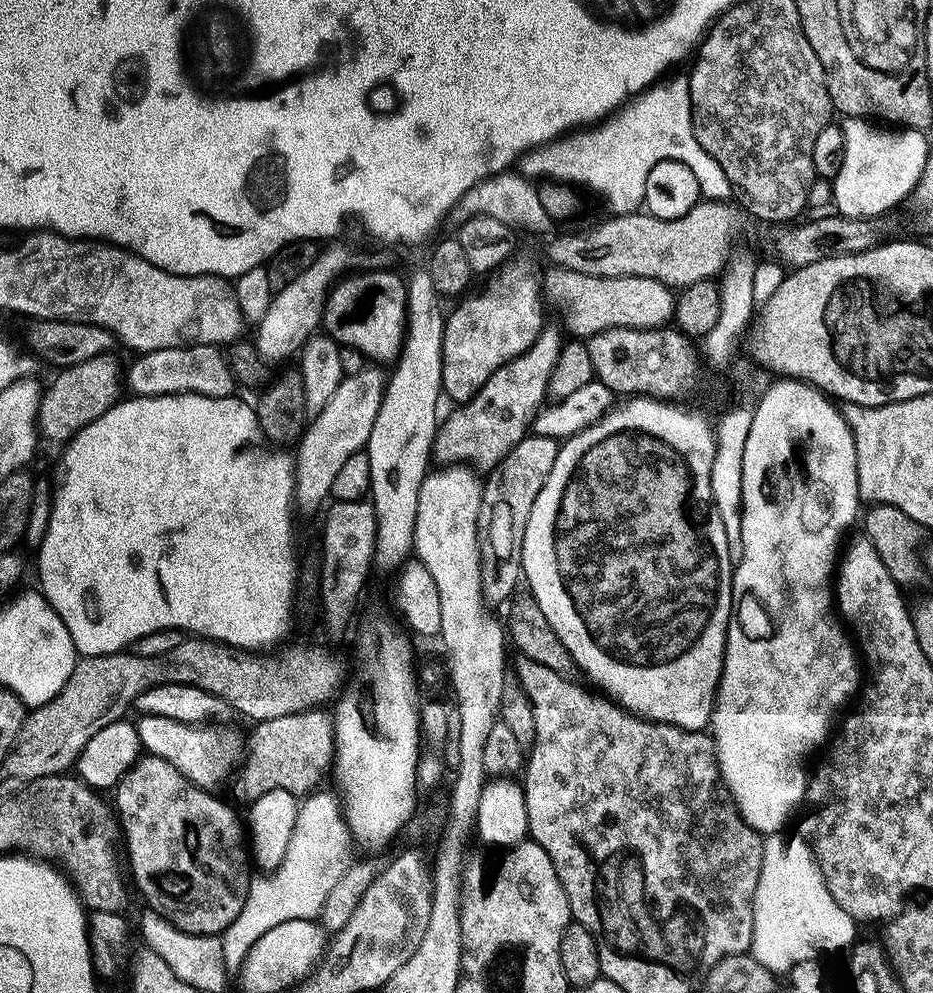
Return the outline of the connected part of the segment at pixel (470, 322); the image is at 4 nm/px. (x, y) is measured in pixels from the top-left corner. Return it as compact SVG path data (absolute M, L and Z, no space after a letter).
M519 256L500 265L487 277L488 288L482 289L481 292L474 293L475 291L473 291L471 294L465 295L459 301L461 304L453 312L447 313L444 322L444 353L442 354L444 386L442 392L447 399L449 396L450 399L456 400L452 402L463 402L470 399L484 385L486 378L490 378L490 374L494 374L494 370L498 370L498 366L518 358L518 354L525 352L538 338L540 331L544 329L546 300L542 295L541 273L539 271L536 273L536 264L530 257Z

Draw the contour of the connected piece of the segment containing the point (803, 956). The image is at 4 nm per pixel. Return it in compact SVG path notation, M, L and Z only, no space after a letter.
M772 834L764 841L764 865L758 878L758 890L754 894L754 934L750 949L752 957L775 974L791 973L795 964L815 960L821 955L819 952L847 949L857 939L858 928L857 921L846 914L846 910L842 910L840 903L832 896L811 843L805 837L804 840L800 836L792 836L789 840L782 837Z

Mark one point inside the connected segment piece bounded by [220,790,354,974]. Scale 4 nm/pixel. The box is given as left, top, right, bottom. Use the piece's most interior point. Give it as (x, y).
(320, 852)

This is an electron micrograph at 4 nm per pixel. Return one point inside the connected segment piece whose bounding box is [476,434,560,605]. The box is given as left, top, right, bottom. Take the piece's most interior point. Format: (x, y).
(506, 498)

